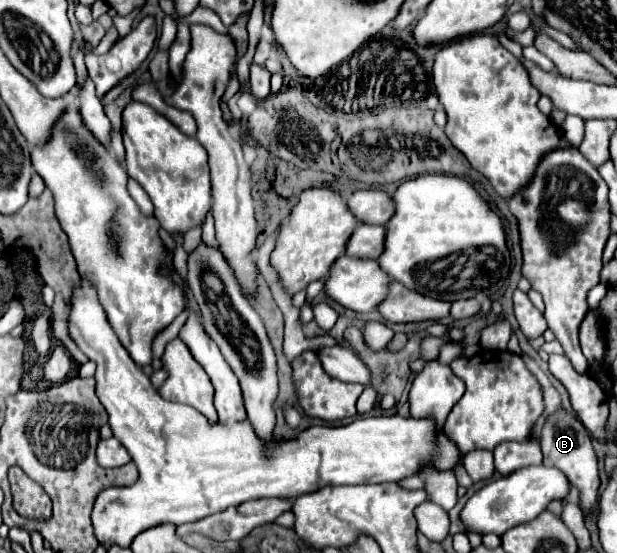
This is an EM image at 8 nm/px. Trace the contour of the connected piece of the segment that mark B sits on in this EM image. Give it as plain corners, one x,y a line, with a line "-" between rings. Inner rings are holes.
556,412
548,418
542,430
542,452
544,452
544,464
560,468
572,486
580,490
580,510
584,518
598,520
598,488
600,488
600,476
598,476
598,460
592,450
592,442
588,436
588,430
572,418
568,412

